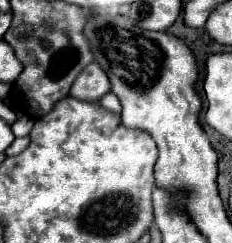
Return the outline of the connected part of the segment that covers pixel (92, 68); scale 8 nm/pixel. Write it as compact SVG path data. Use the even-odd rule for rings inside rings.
M92 62L76 78L76 82L70 90L70 96L78 98L78 100L86 100L86 102L98 102L108 92L110 92L108 76L104 74L104 70L100 68L98 62Z

